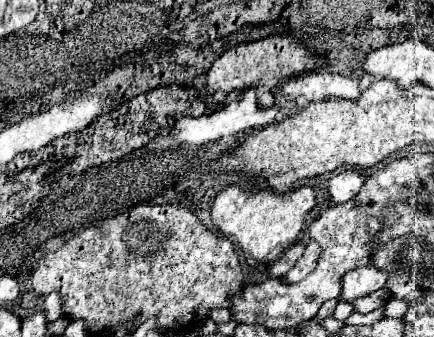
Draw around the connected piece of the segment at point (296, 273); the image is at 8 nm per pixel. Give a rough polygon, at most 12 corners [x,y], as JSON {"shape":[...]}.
{"shape":[[306,244],[298,264],[282,280],[288,284],[304,280],[316,268],[320,244]]}

